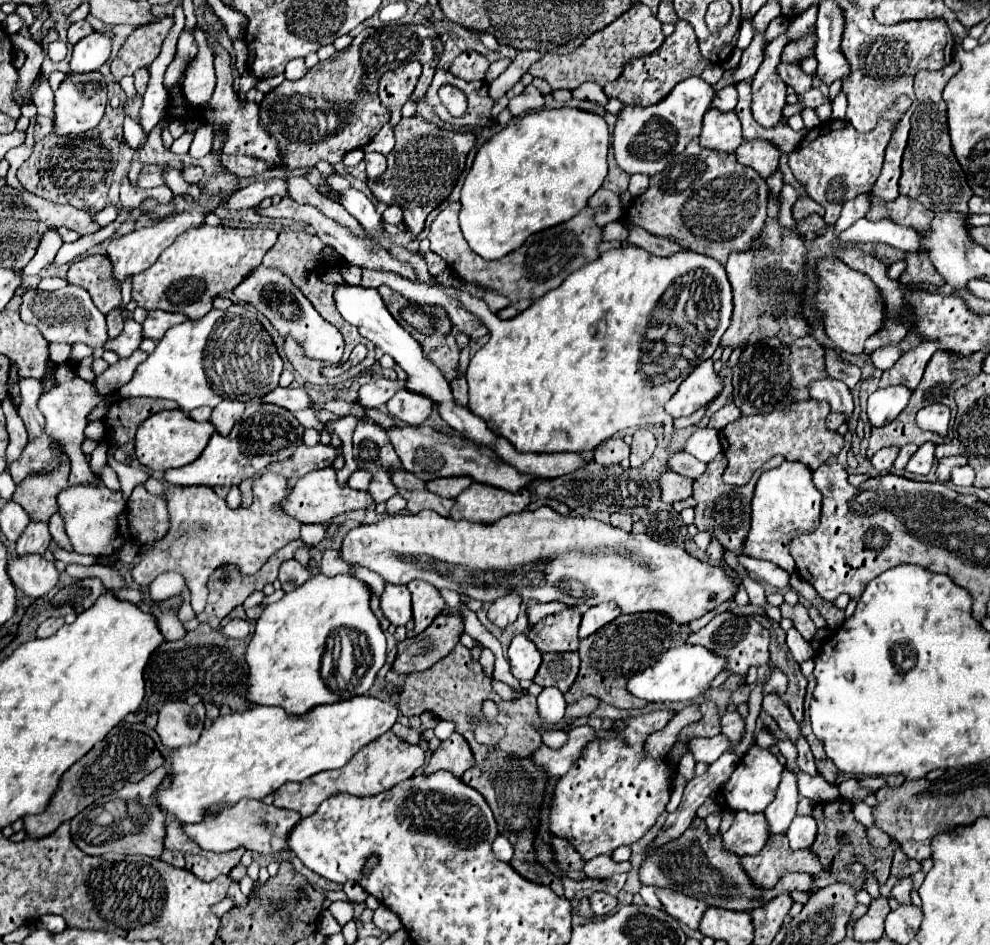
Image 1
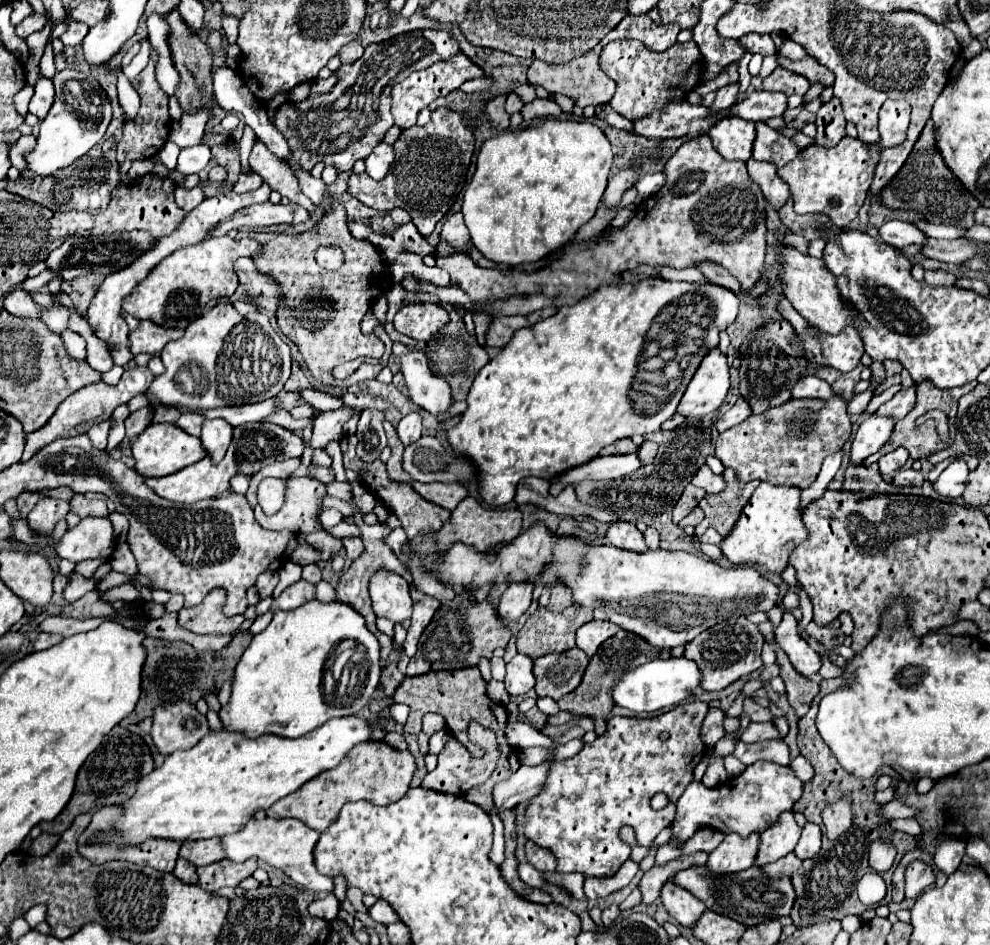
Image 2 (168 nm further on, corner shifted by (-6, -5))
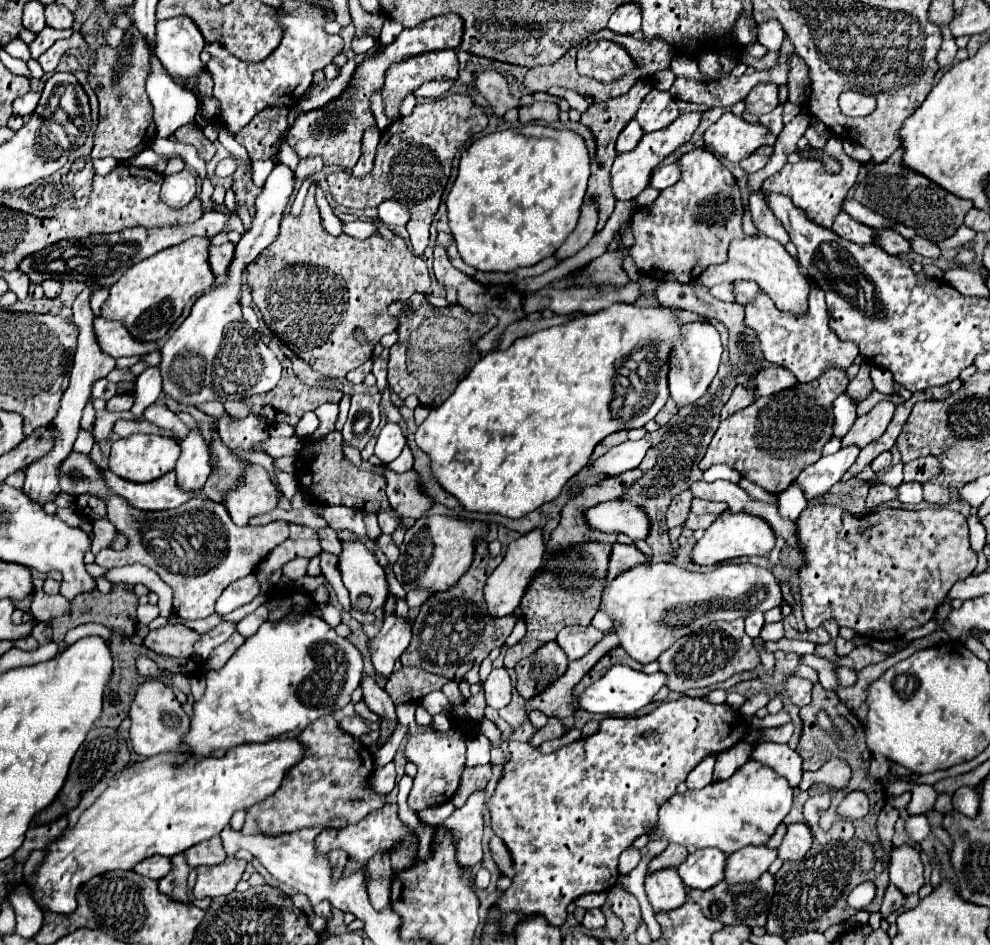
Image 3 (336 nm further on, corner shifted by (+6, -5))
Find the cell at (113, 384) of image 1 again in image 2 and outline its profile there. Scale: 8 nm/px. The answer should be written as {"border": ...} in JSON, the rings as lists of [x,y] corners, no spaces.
{"border":[[[132,367],[132,369],[124,371],[124,375],[122,375],[118,385],[108,385],[108,383],[100,381],[100,383],[92,383],[88,387],[78,389],[76,393],[72,393],[68,399],[64,399],[58,405],[58,409],[52,415],[52,419],[48,421],[48,425],[44,425],[42,429],[38,429],[38,431],[34,431],[34,433],[30,433],[26,437],[26,449],[24,449],[22,461],[30,459],[38,449],[48,445],[48,441],[54,441],[56,437],[72,437],[72,435],[78,435],[78,433],[86,433],[92,425],[98,425],[98,423],[106,421],[114,413],[114,409],[118,405],[128,403],[136,395],[142,395],[148,389],[152,379],[154,379],[154,375],[152,375],[152,371],[148,367]]]}

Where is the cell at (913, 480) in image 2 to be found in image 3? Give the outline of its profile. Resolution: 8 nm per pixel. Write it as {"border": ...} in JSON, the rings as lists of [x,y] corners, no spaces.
{"border":[[[884,483],[872,485],[872,487],[870,487],[870,493],[868,493],[868,497],[866,497],[866,511],[864,511],[864,515],[870,513],[870,511],[874,511],[878,505],[894,499],[894,495],[896,495],[896,489],[890,487],[890,485],[884,485]]]}

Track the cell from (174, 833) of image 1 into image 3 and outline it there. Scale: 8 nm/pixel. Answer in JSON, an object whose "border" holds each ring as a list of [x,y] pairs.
{"border":[[[216,835],[210,841],[202,841],[200,845],[194,845],[192,849],[188,849],[186,859],[188,859],[188,865],[194,869],[200,865],[218,865],[218,863],[226,861],[228,855],[224,853],[222,841]]]}

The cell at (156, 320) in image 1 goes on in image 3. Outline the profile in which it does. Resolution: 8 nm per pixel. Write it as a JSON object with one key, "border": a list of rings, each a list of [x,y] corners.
{"border":[[[102,317],[94,319],[94,335],[100,351],[114,359],[156,351],[156,345],[140,345],[138,341],[132,341],[132,337],[128,337],[128,329],[124,329],[120,323],[104,321]]]}

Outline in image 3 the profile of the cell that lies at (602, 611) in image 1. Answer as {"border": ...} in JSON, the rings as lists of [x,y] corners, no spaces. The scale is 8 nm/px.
{"border":[[[574,625],[574,627],[564,627],[558,633],[556,643],[562,647],[562,651],[566,653],[566,657],[570,661],[574,661],[574,659],[584,657],[602,637],[604,637],[604,633],[598,631],[592,625],[588,625],[588,627]]]}

